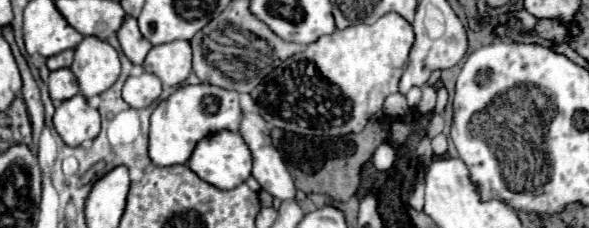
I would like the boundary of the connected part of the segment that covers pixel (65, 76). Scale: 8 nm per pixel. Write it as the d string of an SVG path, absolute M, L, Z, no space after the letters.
M70 69L52 71L48 77L48 91L50 91L52 101L56 101L56 103L62 103L80 93L78 81L74 79L74 73Z

